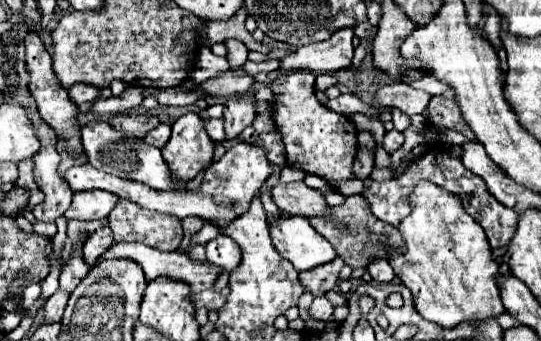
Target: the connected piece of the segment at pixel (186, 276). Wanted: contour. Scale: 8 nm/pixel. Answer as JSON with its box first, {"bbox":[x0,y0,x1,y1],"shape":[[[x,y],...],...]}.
{"bbox":[103,242,223,294],"shape":[[[117,242],[103,254],[103,258],[129,258],[129,260],[135,260],[137,264],[141,264],[141,268],[143,268],[143,272],[147,276],[147,282],[151,282],[151,280],[155,280],[159,276],[167,276],[167,278],[173,278],[173,280],[187,282],[191,286],[193,294],[211,288],[217,282],[217,278],[223,274],[223,268],[207,264],[207,262],[195,262],[187,254],[181,254],[181,252],[161,252],[157,248],[151,248],[147,244],[137,244],[137,242],[133,242],[133,244]]]}

